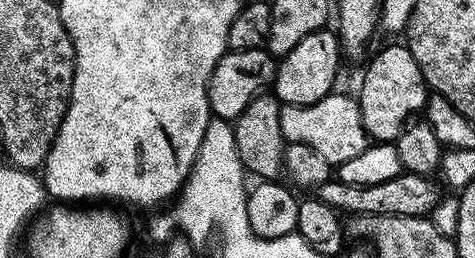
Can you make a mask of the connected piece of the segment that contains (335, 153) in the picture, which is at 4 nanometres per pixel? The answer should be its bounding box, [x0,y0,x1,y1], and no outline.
[280,91,370,167]

